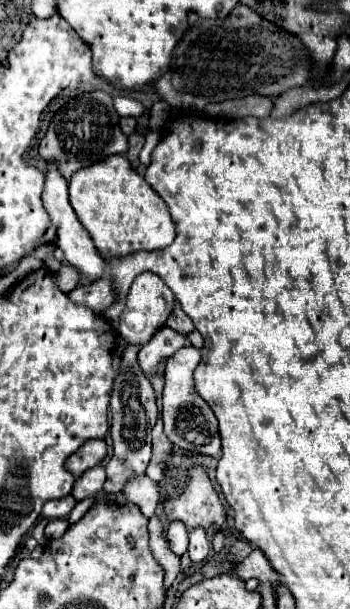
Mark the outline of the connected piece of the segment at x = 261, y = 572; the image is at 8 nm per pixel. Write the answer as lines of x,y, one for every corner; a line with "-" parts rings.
254,549
244,561
240,561
232,571
232,575
236,577
242,577
242,579
250,579
250,577
256,577
260,581
260,593
270,593
272,587
270,583
274,581
280,581
280,573
276,573
268,559
262,555
260,549

